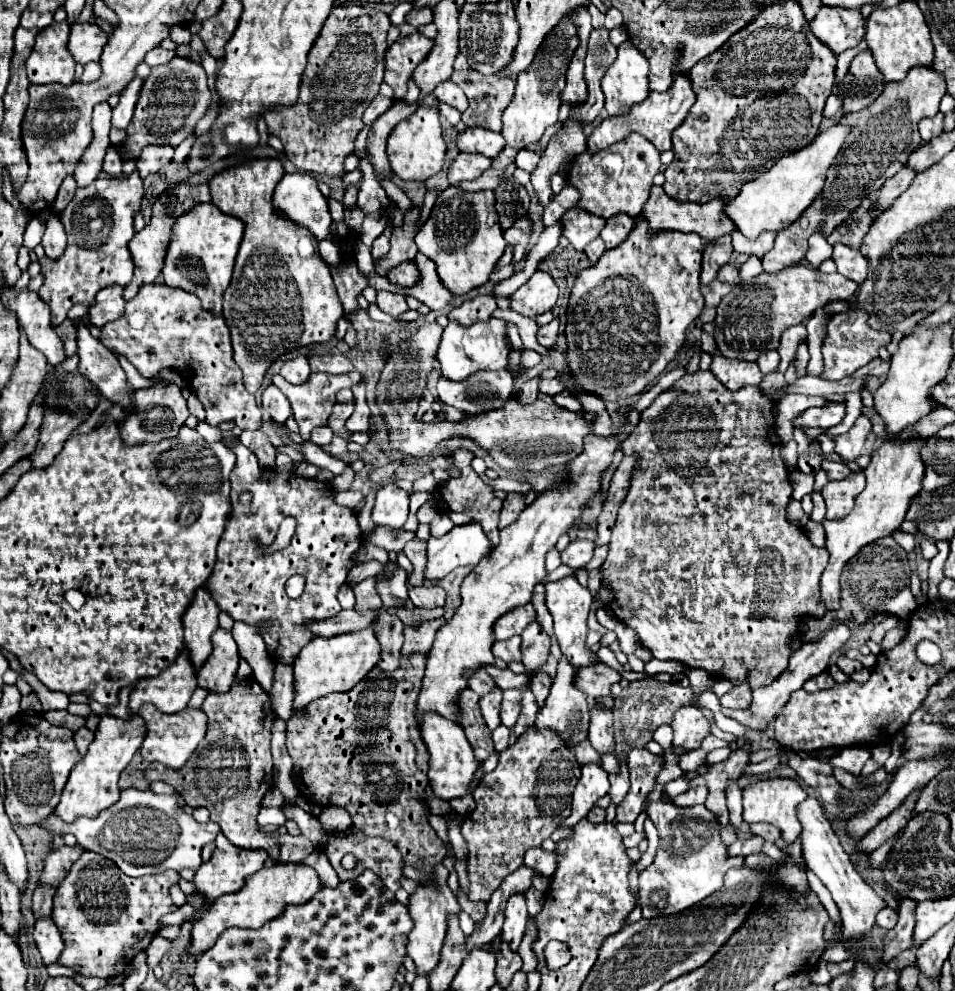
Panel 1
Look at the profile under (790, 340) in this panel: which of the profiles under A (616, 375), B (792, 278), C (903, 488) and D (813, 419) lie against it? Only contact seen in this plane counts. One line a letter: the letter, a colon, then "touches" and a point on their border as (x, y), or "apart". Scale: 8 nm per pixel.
A: apart
B: touches (785, 330)
C: apart
D: apart

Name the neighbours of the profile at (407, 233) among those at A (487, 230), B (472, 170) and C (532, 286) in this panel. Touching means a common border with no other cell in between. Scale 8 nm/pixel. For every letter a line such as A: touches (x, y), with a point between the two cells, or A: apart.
A: touches (414, 241)
B: apart
C: apart

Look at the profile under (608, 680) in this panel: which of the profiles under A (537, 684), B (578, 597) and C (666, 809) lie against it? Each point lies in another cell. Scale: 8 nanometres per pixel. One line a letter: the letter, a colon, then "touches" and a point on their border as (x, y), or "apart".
A: apart
B: touches (589, 664)
C: apart

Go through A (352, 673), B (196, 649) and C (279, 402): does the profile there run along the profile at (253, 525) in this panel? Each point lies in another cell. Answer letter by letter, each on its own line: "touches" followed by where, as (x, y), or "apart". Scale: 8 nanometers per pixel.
A: touches (301, 649)
B: touches (214, 597)
C: apart

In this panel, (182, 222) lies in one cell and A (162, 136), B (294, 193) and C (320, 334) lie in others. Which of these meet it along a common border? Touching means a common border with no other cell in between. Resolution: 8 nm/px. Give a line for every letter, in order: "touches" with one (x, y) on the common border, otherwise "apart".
A: apart
B: apart
C: touches (237, 218)

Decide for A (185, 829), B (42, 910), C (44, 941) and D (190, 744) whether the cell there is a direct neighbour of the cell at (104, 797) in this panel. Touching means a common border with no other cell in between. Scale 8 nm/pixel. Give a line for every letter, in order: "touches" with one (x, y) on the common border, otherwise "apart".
A: touches (87, 816)
B: apart
C: apart
D: touches (145, 728)

